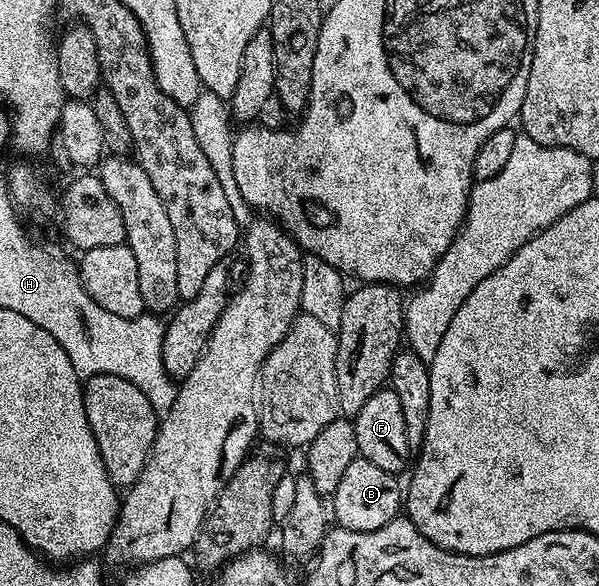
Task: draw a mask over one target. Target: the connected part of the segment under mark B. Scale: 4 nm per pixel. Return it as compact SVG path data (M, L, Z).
M364 459L353 460L340 477L340 486L332 494L332 516L337 527L348 530L380 530L392 522L404 508L404 484L395 473L380 470L373 462Z

